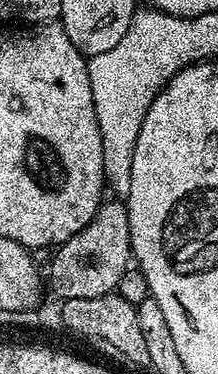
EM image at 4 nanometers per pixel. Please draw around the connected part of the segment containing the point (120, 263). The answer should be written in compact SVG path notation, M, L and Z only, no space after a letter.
M109 200L103 201L96 210L95 216L93 220L91 220L90 224L86 226L86 228L82 229L81 232L75 234L74 237L71 237L70 240L63 242L58 249L55 251L55 254L52 258L51 265L47 267L46 270L46 282L52 285L52 290L54 293L57 294L60 300L63 299L90 299L93 296L102 296L106 294L113 293L116 289L118 284L118 280L121 279L122 272L129 269L132 257L131 257L131 250L132 250L132 241L130 240L130 228L129 228L129 214L128 214L128 207L127 205L120 200L112 200L116 202L108 202Z

